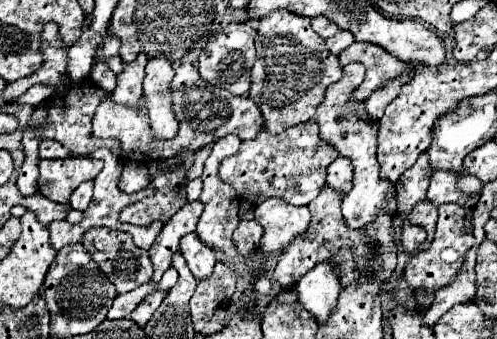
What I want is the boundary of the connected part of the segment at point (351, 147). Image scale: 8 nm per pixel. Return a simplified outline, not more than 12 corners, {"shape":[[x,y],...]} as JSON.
{"shape":[[363,63],[343,67],[311,121],[349,157],[343,197],[349,227],[397,213],[395,187],[379,177],[377,125],[349,93]]}

